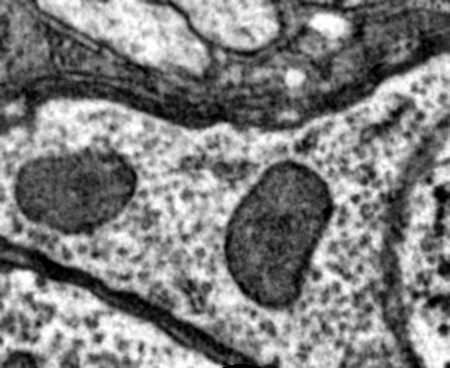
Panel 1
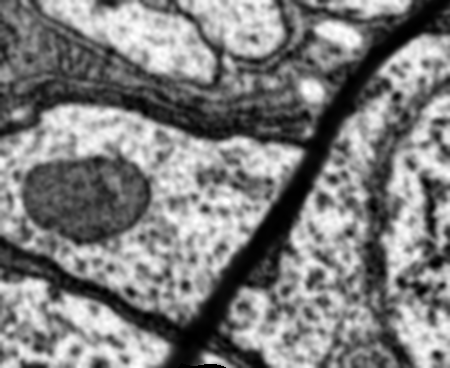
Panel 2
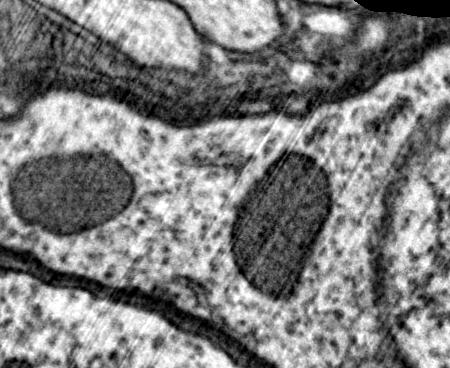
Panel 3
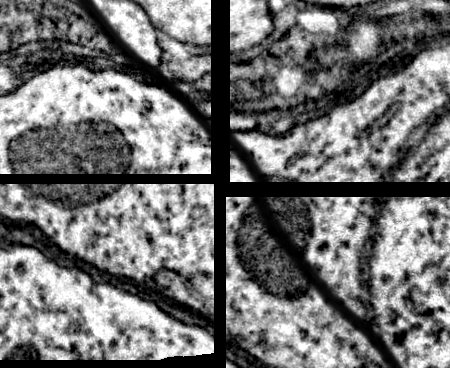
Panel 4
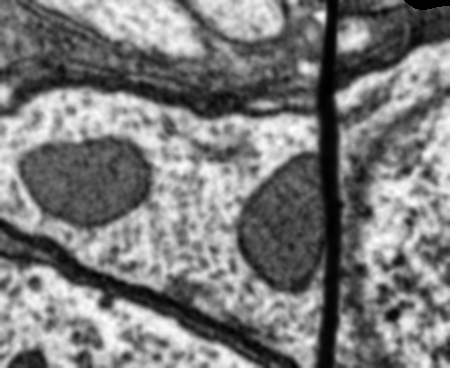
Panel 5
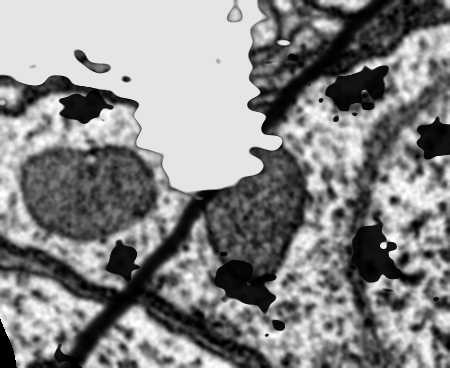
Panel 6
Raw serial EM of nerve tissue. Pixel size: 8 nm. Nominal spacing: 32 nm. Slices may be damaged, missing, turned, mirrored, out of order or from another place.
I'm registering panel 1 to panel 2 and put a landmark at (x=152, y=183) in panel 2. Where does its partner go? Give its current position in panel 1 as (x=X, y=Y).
(x=139, y=172)

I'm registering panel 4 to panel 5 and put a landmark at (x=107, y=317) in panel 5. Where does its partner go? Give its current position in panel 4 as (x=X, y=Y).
(x=95, y=305)

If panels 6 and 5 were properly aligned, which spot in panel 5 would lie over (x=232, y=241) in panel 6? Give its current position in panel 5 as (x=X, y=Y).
(x=266, y=247)

